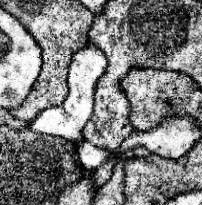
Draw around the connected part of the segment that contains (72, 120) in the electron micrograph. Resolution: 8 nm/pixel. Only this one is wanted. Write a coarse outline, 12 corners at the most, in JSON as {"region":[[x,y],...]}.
{"region":[[100,48],[72,56],[66,102],[44,110],[34,132],[80,144],[94,88],[106,72]]}

